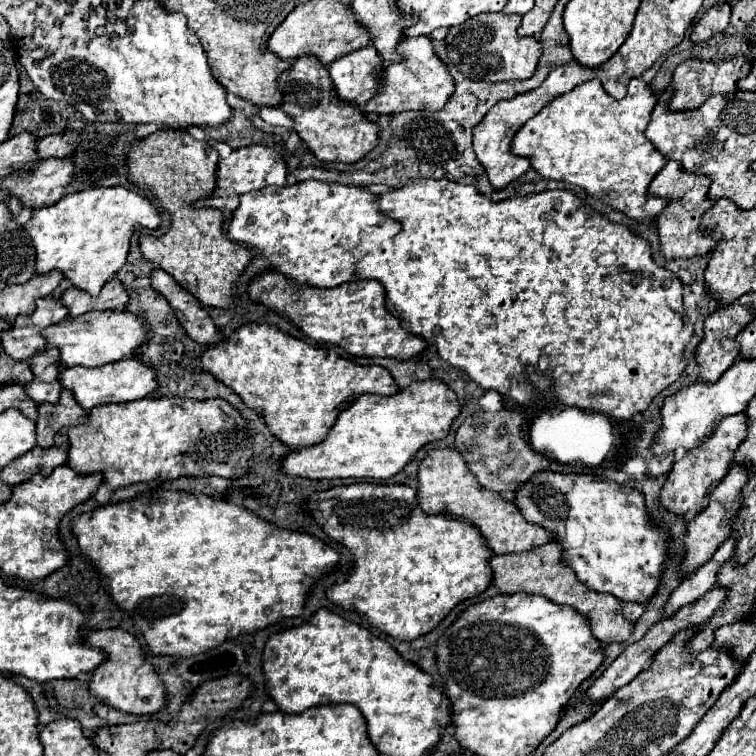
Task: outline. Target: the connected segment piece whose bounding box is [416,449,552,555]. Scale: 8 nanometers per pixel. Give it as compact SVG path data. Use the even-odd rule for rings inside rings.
M432 449L418 467L418 493L416 501L428 515L452 515L476 525L486 541L486 547L494 555L518 553L552 541L552 533L546 529L526 523L518 507L512 501L504 501L498 493L484 489L476 477L468 471L464 459L456 449Z

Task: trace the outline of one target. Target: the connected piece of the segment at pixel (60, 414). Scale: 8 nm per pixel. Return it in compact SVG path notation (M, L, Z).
M68 389L62 391L60 403L50 405L42 403L38 405L38 419L36 419L36 443L38 447L50 447L54 443L54 435L58 427L68 427L68 425L78 425L86 421L86 411L78 407L74 401L72 393Z

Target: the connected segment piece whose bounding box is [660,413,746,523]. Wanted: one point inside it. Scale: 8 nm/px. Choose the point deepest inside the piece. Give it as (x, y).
(685, 492)

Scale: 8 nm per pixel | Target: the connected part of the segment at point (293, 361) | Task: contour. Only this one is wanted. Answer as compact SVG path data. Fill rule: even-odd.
M240 325L230 337L210 345L200 357L204 371L232 387L252 411L264 415L268 429L288 447L308 447L326 437L338 413L362 393L394 395L398 387L380 365L358 365L312 347L270 325Z

